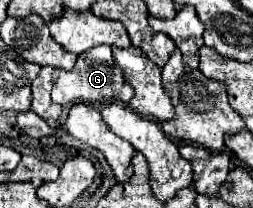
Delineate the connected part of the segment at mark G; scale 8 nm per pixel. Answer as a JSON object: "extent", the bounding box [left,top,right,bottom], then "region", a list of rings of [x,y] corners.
{"extent":[51,46,133,106],"region":[[[97,46],[89,52],[81,52],[77,56],[77,64],[71,72],[55,68],[53,70],[53,90],[51,90],[53,102],[61,106],[71,106],[77,102],[103,102],[103,100],[121,100],[129,104],[133,98],[133,88],[127,84],[121,76],[121,70],[111,58],[111,46]]]}

